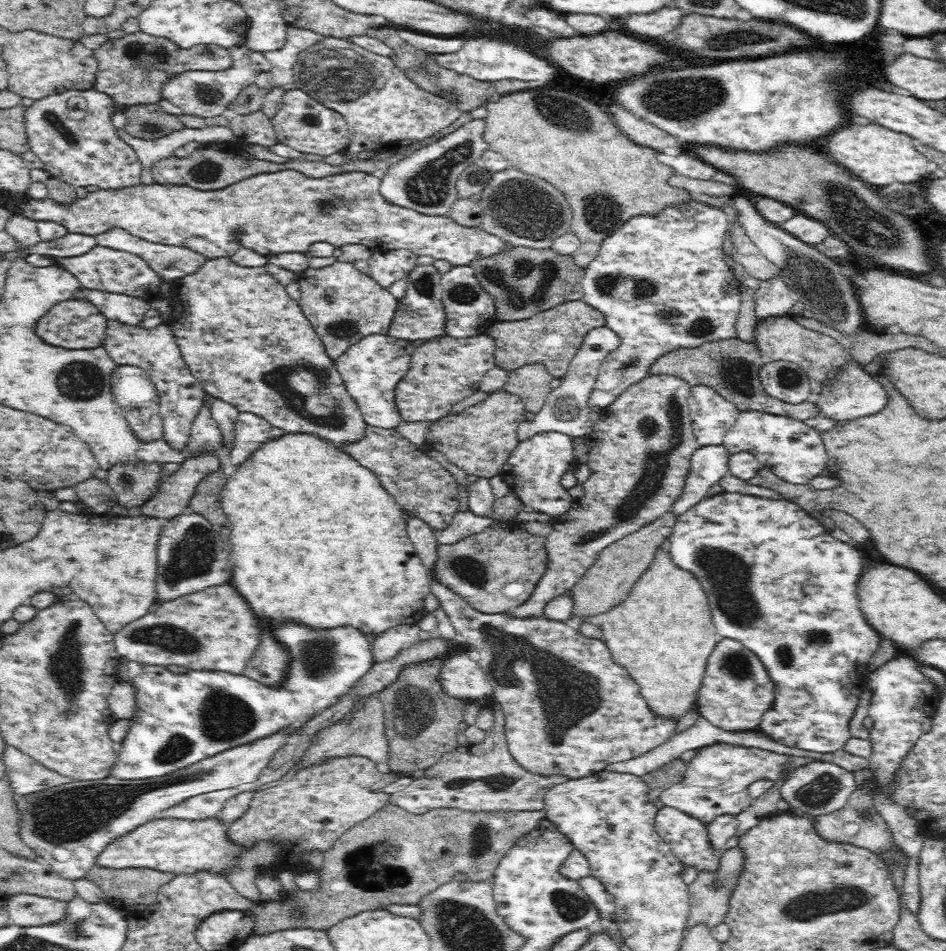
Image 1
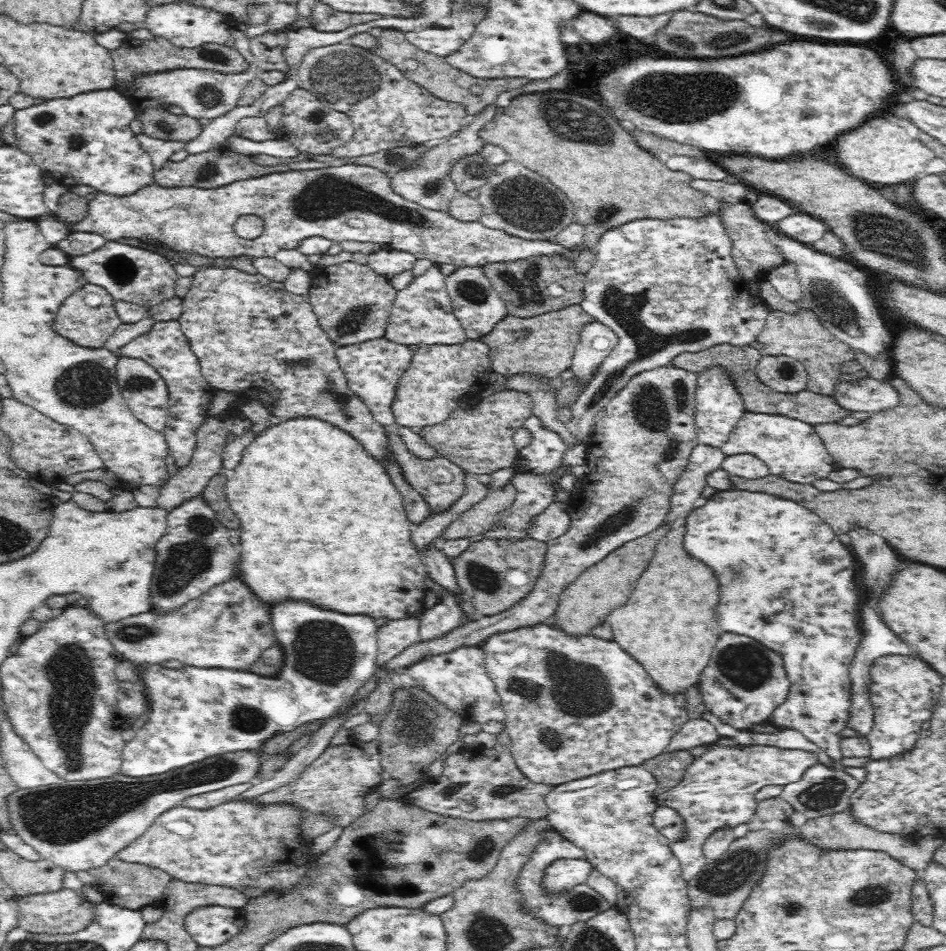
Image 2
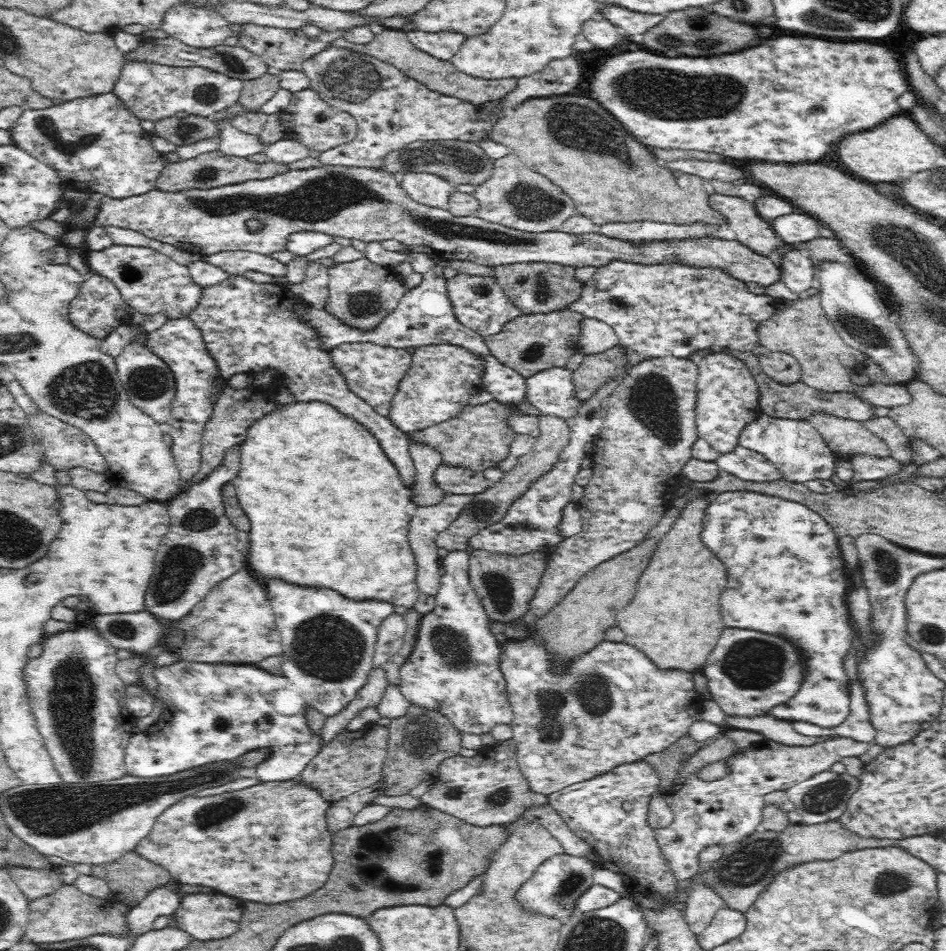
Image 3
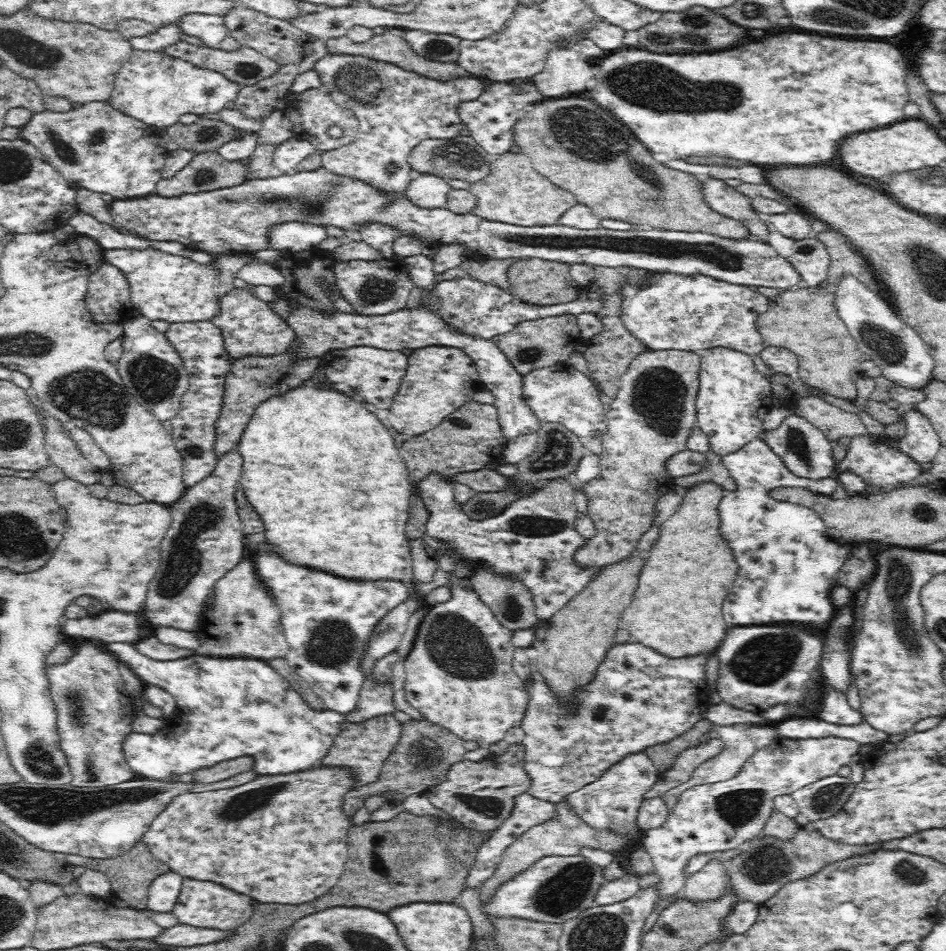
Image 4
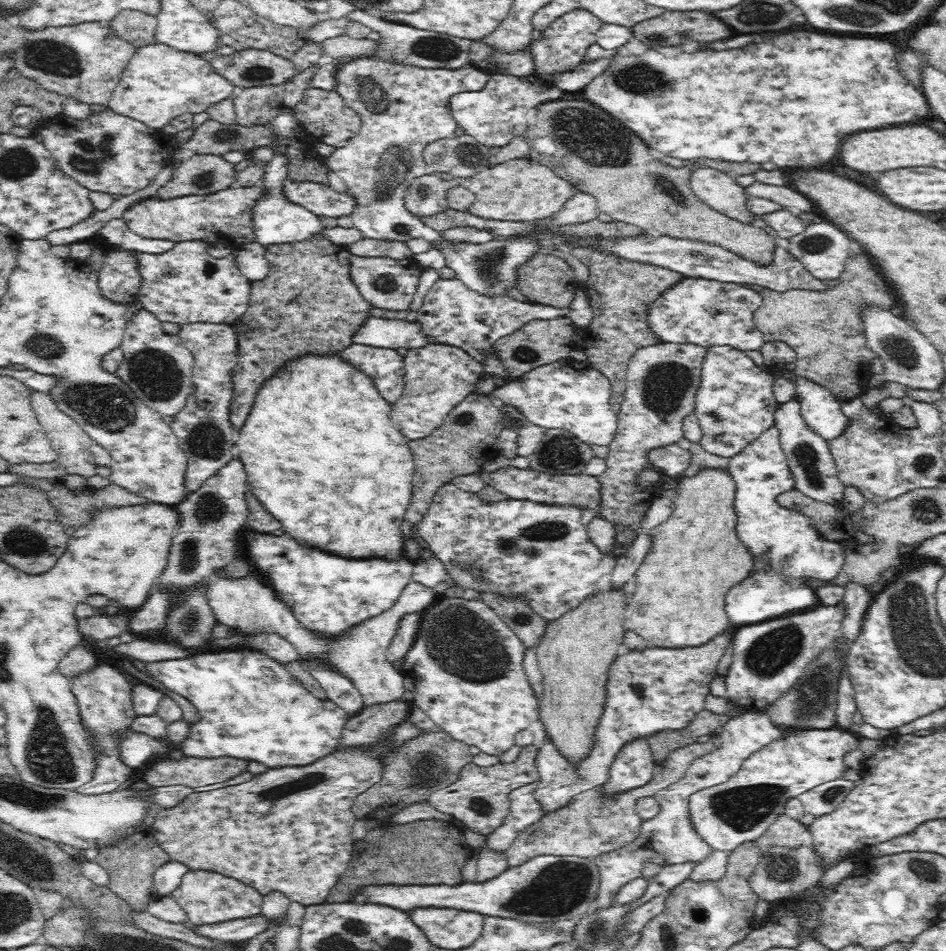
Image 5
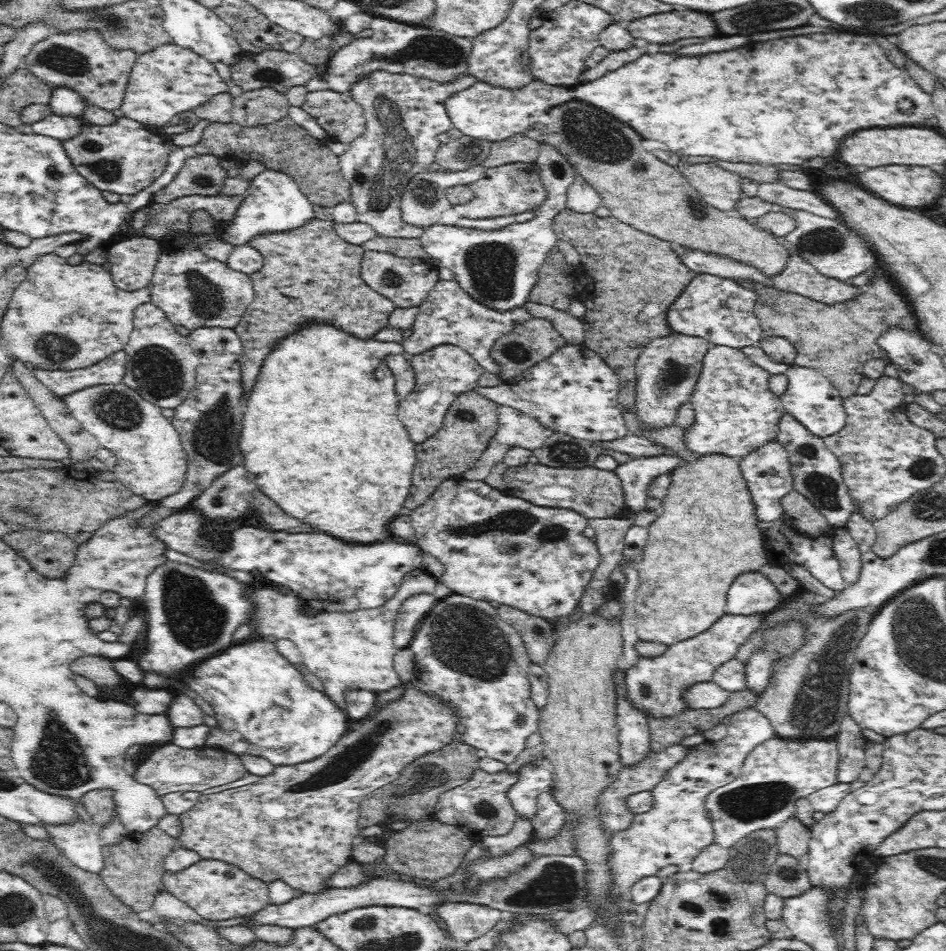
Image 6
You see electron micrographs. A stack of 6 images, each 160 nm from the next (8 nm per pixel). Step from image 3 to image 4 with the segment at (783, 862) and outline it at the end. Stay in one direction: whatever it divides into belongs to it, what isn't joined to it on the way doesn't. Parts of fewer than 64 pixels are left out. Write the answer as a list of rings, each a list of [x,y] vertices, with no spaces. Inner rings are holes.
[[[800,828],[787,841],[776,837],[760,835],[756,839],[744,844],[742,853],[726,863],[728,885],[742,901],[766,902],[773,897],[787,882],[809,877],[823,866],[852,858],[854,855],[863,855],[880,850],[879,843],[869,845],[845,845],[824,837],[822,833],[811,828]]]

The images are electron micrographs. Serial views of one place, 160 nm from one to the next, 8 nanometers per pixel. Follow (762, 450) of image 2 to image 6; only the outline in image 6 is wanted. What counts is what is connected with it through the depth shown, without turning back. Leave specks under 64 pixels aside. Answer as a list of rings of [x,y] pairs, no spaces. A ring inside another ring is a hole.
[[[784,412],[779,418],[779,442],[789,454],[793,491],[802,494],[818,510],[830,525],[843,527],[855,511],[837,456],[827,449],[823,437],[812,434],[798,419]]]

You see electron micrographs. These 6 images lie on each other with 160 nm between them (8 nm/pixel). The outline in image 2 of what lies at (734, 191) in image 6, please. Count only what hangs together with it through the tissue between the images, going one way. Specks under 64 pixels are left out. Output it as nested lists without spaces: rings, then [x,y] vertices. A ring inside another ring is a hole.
[[[722,202],[718,214],[731,238],[731,248],[744,256],[753,266],[757,266],[760,273],[787,264],[779,256],[774,245],[767,240],[767,234],[763,230],[766,223],[755,217],[748,202],[735,204]]]

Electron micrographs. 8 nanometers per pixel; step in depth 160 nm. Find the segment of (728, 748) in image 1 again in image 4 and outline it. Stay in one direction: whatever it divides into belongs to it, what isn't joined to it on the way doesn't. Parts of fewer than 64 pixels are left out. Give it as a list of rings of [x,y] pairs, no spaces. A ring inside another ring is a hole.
[[[778,736],[778,738],[774,739],[771,742],[770,745],[768,745],[767,747],[761,748],[761,750],[758,750],[754,754],[754,756],[752,756],[750,759],[748,759],[742,765],[742,770],[739,770],[738,774],[734,775],[734,778],[726,779],[725,781],[722,781],[722,782],[715,782],[714,784],[710,783],[710,784],[705,784],[705,785],[698,785],[698,786],[693,786],[693,787],[690,787],[689,789],[686,789],[679,796],[678,802],[675,804],[673,810],[669,813],[668,818],[666,819],[666,822],[664,822],[664,824],[661,827],[642,831],[642,837],[641,837],[640,846],[642,846],[642,848],[646,849],[648,851],[648,854],[650,854],[651,860],[654,861],[655,872],[659,875],[659,878],[660,878],[659,892],[658,893],[661,896],[657,898],[658,902],[656,902],[656,906],[661,900],[665,900],[665,899],[668,899],[668,897],[670,897],[670,896],[674,896],[676,894],[681,894],[682,893],[682,888],[683,888],[683,886],[685,884],[685,878],[687,877],[686,874],[685,874],[686,862],[689,862],[690,858],[693,858],[694,856],[697,856],[697,854],[706,854],[706,853],[718,854],[719,852],[726,852],[726,850],[734,850],[734,848],[740,848],[740,847],[743,848],[744,844],[746,844],[746,843],[750,842],[752,839],[756,839],[758,836],[762,835],[762,831],[763,831],[764,825],[766,824],[766,821],[768,820],[768,817],[775,810],[774,799],[777,796],[780,796],[780,795],[791,795],[794,791],[800,790],[803,786],[806,786],[806,785],[809,785],[810,783],[816,782],[818,779],[826,778],[826,777],[829,777],[830,775],[837,775],[838,774],[838,770],[840,770],[840,768],[842,768],[842,766],[846,766],[846,765],[850,764],[850,760],[852,760],[852,757],[854,755],[860,754],[860,750],[861,750],[861,744],[859,742],[856,742],[856,741],[853,741],[853,740],[850,740],[850,739],[846,739],[846,738],[838,738],[836,736],[828,736],[828,737],[824,737],[824,738],[806,738],[806,739],[800,739],[800,740],[794,740],[794,739],[791,739],[791,738],[784,738],[784,737]]]

